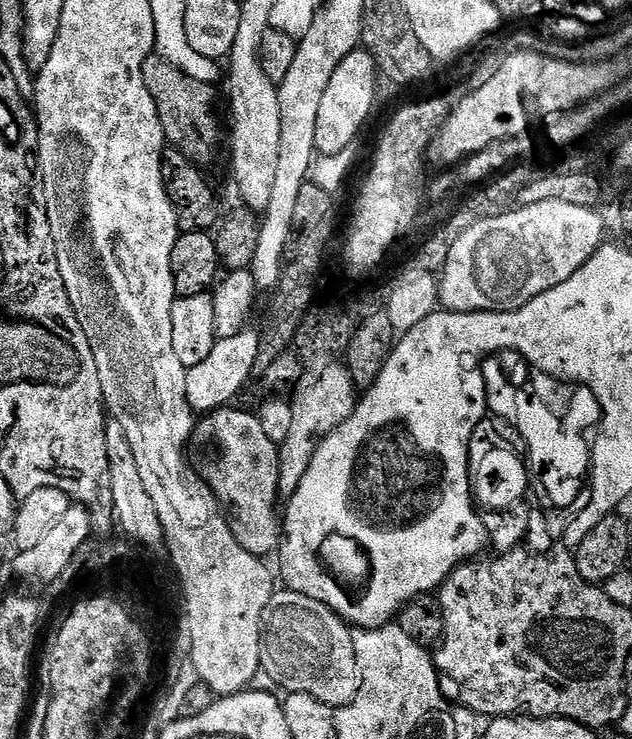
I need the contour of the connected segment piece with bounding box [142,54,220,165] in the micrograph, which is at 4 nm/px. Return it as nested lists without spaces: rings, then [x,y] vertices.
[[[159,54],[146,58],[142,66],[142,78],[146,82],[146,90],[150,90],[156,103],[165,141],[175,151],[182,152],[189,158],[200,156],[201,165],[210,163],[216,156],[216,143],[220,140],[220,128],[216,125],[215,118],[212,117],[213,85],[190,78]]]

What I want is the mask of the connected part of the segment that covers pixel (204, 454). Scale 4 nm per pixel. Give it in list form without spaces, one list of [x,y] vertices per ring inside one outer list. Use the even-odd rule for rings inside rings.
[[[225,406],[223,408],[217,408],[215,412],[209,412],[207,414],[201,415],[199,419],[195,421],[194,427],[192,429],[192,439],[190,441],[190,463],[193,468],[196,469],[196,475],[200,477],[203,483],[207,484],[209,490],[216,495],[216,500],[221,506],[228,508],[232,506],[233,510],[228,513],[227,519],[232,525],[232,533],[234,538],[240,545],[248,551],[250,554],[264,558],[267,557],[267,552],[277,547],[278,544],[278,508],[276,512],[276,504],[278,505],[278,493],[276,487],[278,486],[278,462],[280,461],[280,453],[278,451],[277,445],[271,444],[263,436],[263,432],[260,429],[260,418],[259,415],[252,414],[252,416],[240,416],[240,412],[236,409],[236,406]]]

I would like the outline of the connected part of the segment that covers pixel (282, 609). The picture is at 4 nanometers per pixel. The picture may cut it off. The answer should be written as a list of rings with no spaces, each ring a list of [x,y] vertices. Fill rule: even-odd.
[[[273,591],[266,610],[260,619],[260,666],[285,693],[310,694],[318,702],[329,706],[343,706],[356,695],[358,673],[356,655],[352,646],[353,629],[334,610],[301,592]]]

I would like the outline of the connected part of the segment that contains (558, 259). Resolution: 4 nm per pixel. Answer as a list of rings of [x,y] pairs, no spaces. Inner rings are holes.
[[[538,202],[534,206],[516,206],[498,217],[476,220],[468,230],[461,234],[458,242],[454,243],[453,249],[450,250],[449,260],[445,263],[443,271],[439,273],[439,307],[449,312],[513,312],[522,306],[526,306],[526,302],[538,298],[538,294],[566,282],[566,278],[570,278],[570,274],[579,270],[596,253],[597,248],[605,243],[604,220],[598,213],[596,208],[570,206],[570,202]]]

